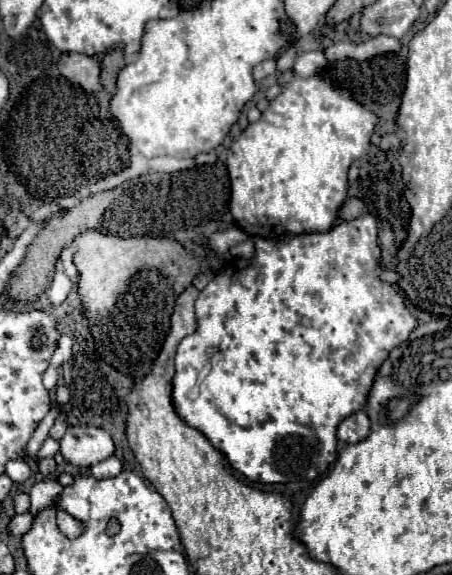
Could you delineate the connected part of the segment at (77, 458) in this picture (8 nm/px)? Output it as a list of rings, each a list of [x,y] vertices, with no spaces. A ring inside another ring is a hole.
[[[69,426],[59,444],[63,458],[77,468],[91,468],[115,452],[113,438],[95,426]]]

